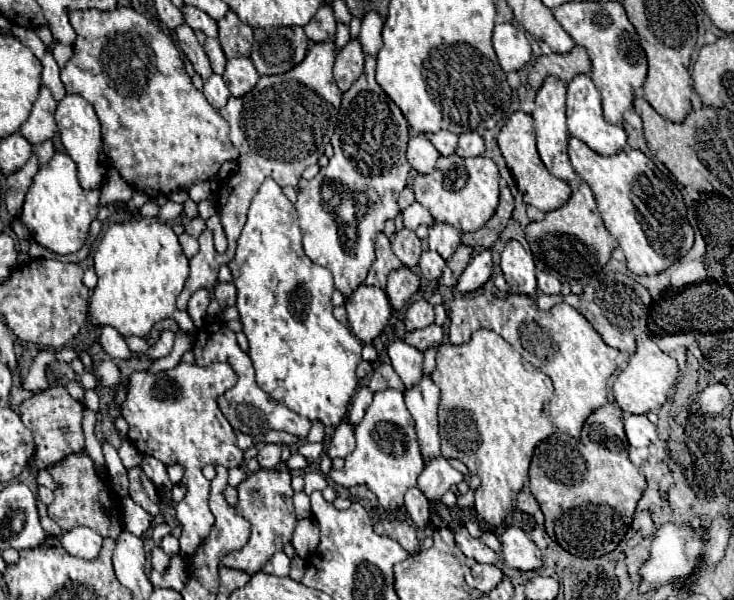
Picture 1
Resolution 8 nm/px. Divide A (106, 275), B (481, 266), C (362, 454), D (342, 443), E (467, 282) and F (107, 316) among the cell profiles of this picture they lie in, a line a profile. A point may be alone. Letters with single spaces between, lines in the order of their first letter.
A F
B E
C
D

